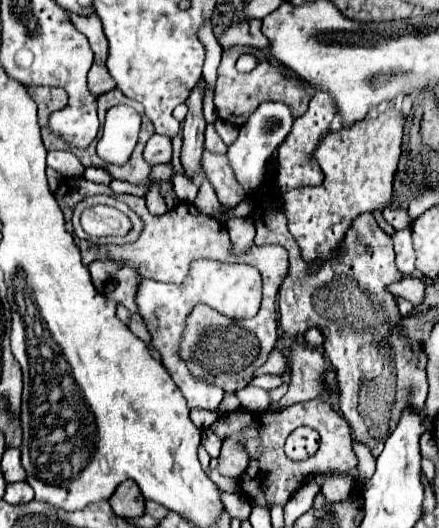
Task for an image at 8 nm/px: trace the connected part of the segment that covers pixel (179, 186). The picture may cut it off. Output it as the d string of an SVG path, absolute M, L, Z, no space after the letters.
M177 173L172 179L173 190L180 202L193 203L197 193L198 187L184 174Z

